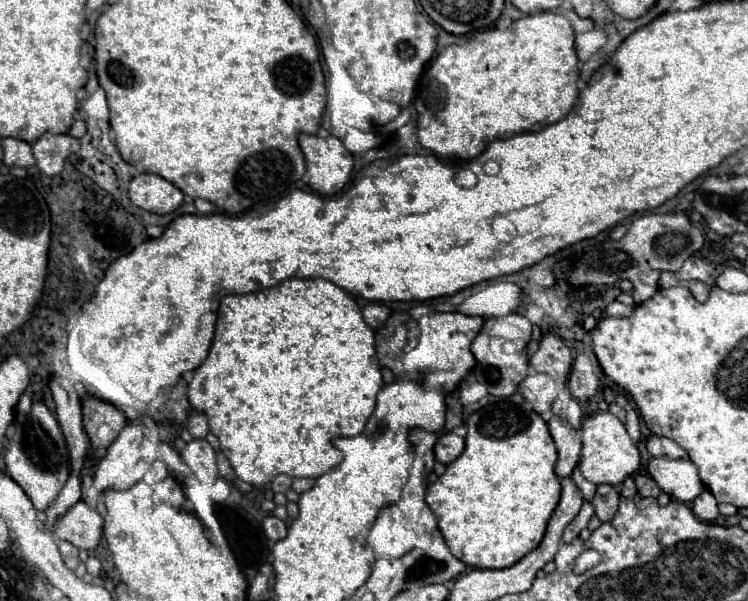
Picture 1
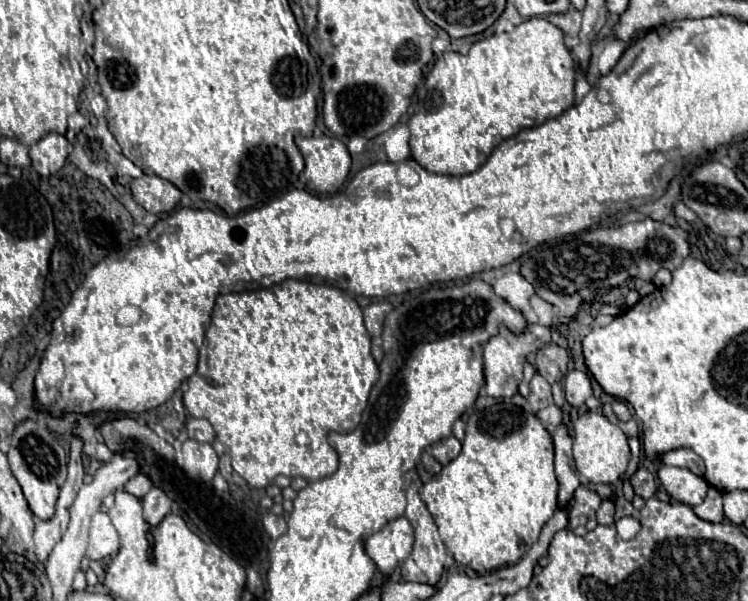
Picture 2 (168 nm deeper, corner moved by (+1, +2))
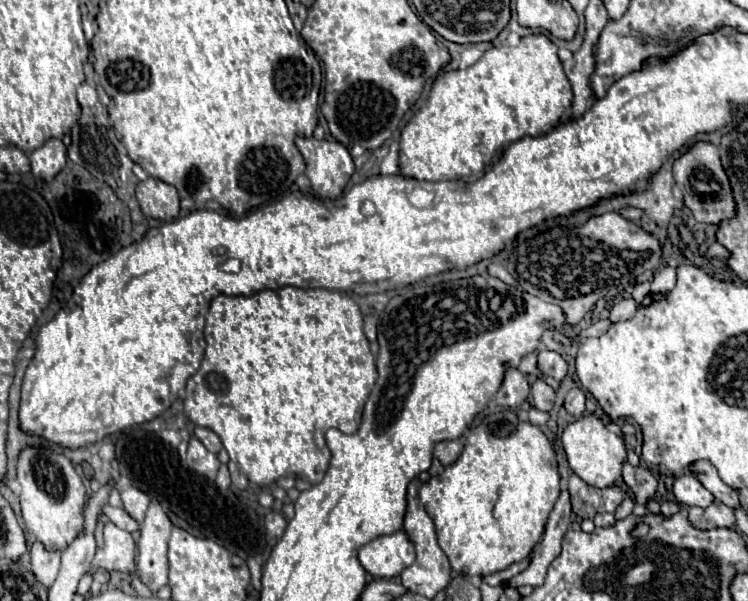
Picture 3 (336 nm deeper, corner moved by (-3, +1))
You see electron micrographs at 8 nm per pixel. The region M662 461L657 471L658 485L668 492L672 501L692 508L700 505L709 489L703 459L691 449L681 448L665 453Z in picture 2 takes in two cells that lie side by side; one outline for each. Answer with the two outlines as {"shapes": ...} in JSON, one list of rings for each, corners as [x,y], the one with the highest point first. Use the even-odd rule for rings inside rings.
{"shapes":[[[[676,449],[665,453],[662,458],[663,464],[672,467],[681,467],[688,469],[694,475],[705,478],[705,464],[704,461],[697,453],[691,451],[691,449]]],[[[661,464],[657,474],[658,485],[668,492],[672,501],[694,508],[700,505],[707,495],[709,483],[688,469]]]]}

